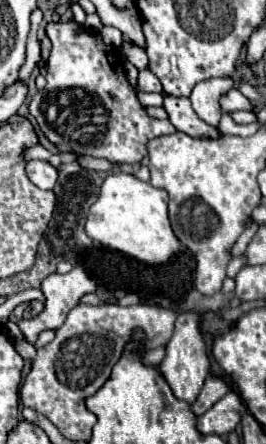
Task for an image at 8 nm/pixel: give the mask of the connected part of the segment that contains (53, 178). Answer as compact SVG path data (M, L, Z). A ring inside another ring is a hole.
M29 161L25 165L25 173L39 189L53 189L57 183L57 169L47 161Z

